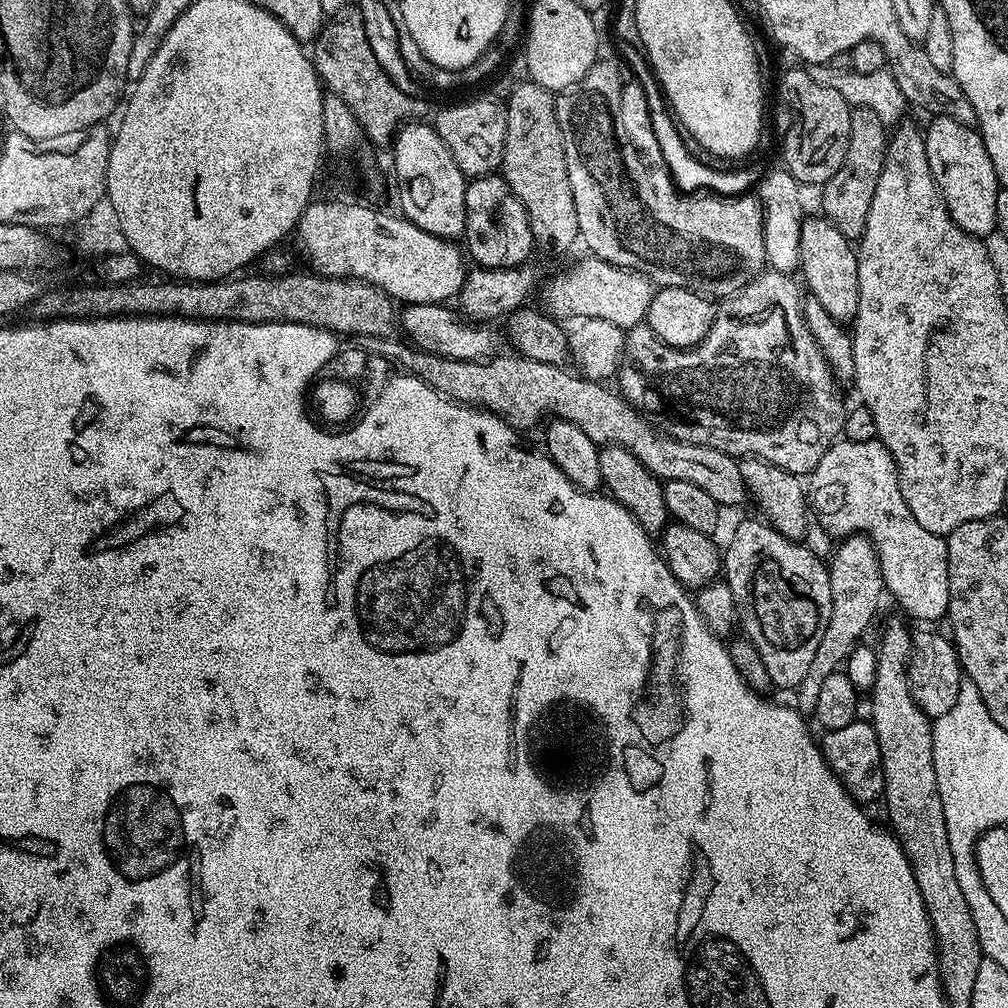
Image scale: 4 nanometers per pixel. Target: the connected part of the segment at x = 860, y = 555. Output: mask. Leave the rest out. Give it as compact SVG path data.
M867 535L846 536L839 541L836 552L829 559L828 577L830 578L831 610L830 619L822 639L818 642L817 653L810 662L799 686L794 689L794 706L801 715L813 715L817 708L819 691L823 679L836 672L847 661L860 636L872 624L876 611L880 608L880 595L885 595L884 575L880 569L880 559L876 547Z

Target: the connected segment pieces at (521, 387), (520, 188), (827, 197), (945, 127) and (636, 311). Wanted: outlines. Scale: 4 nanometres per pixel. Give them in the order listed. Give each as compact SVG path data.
M365 336L362 344L363 351L373 357L385 356L388 360L397 360L405 373L419 376L425 380L431 388L436 388L450 400L457 404L471 404L473 408L482 408L486 412L493 412L507 422L510 427L517 430L532 428L536 423L547 421L549 418L574 422L578 430L582 430L598 446L605 444L621 444L650 474L654 474L661 482L665 480L677 480L678 482L690 482L694 486L702 486L710 498L721 506L727 504L740 504L749 499L749 491L743 480L742 471L739 470L740 460L730 454L722 454L722 450L714 450L714 446L698 446L694 442L682 442L673 436L667 436L661 432L649 417L643 412L633 408L619 391L608 389L607 383L598 380L587 380L586 377L575 371L567 372L567 367L559 364L547 364L537 360L527 360L525 356L511 354L503 356L497 354L491 360L451 360L445 356L432 356L429 352L422 352L407 343L399 344L399 339L385 338L382 336Z
M522 83L510 95L506 107L506 142L499 171L526 210L533 245L548 252L564 252L572 243L577 243L580 231L574 210L574 194L570 194L570 178L566 174L566 154L562 130L558 126L556 96L537 84Z
M853 108L850 118L850 146L846 146L846 158L842 166L822 186L824 192L820 196L823 215L847 240L856 242L866 230L866 214L870 214L870 202L874 202L874 186L878 186L878 178L882 174L882 162L886 158L889 129L874 114L874 110Z
M932 116L929 121L928 128L923 129L926 162L930 162L930 174L934 174L934 182L946 202L946 210L950 210L950 218L971 236L988 238L996 232L994 210L1001 187L983 138L973 125L954 122L954 118Z
M587 259L570 269L568 276L556 276L549 282L543 307L556 318L576 316L585 320L609 320L625 330L645 323L654 291L652 281L642 272L631 272L629 268L619 268L605 260Z

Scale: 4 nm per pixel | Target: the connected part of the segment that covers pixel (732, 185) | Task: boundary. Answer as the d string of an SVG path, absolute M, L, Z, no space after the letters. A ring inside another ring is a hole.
M619 42L619 55L622 57L629 70L638 78L642 90L646 94L648 103L648 113L652 119L652 129L654 138L658 138L658 147L662 149L662 158L672 175L672 181L676 187L685 194L700 194L707 190L709 193L718 196L738 196L749 191L748 188L761 179L762 172L756 168L740 168L737 172L723 172L720 168L711 168L708 164L703 164L690 149L684 145L685 137L666 103L666 97L661 89L659 80L656 79L648 62L648 57L644 55L639 43L637 42Z

